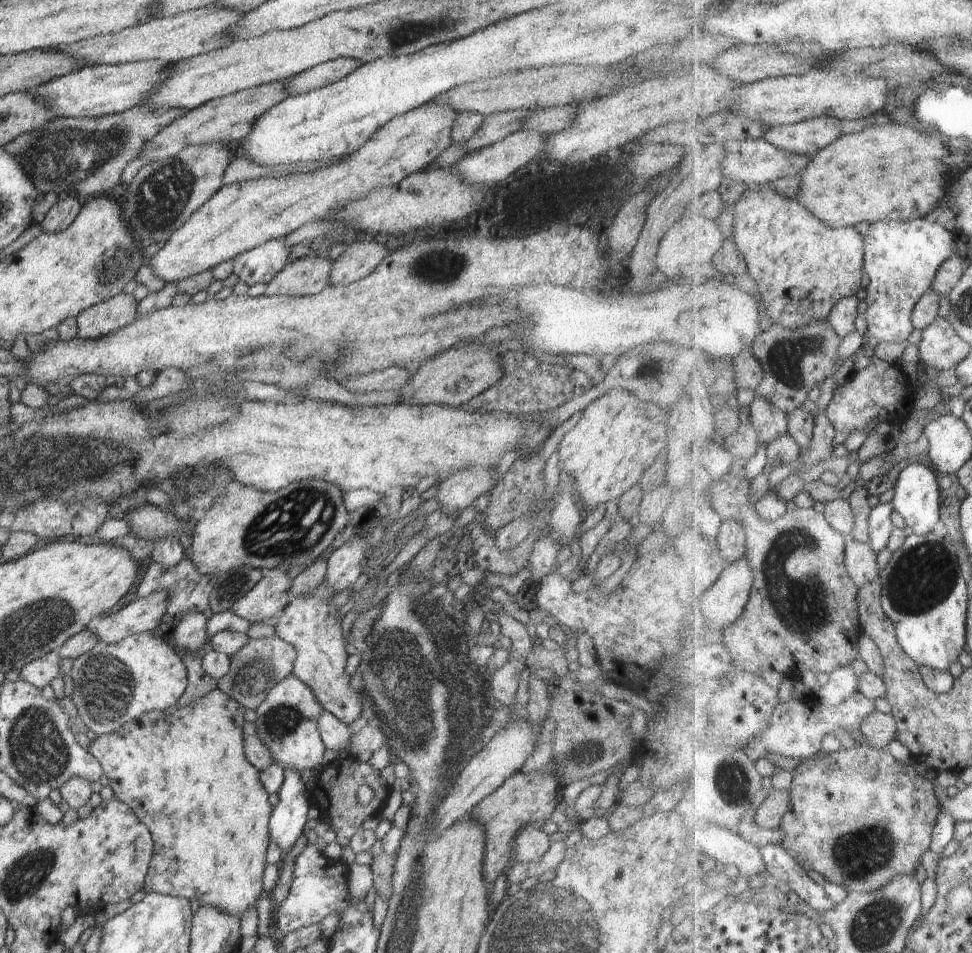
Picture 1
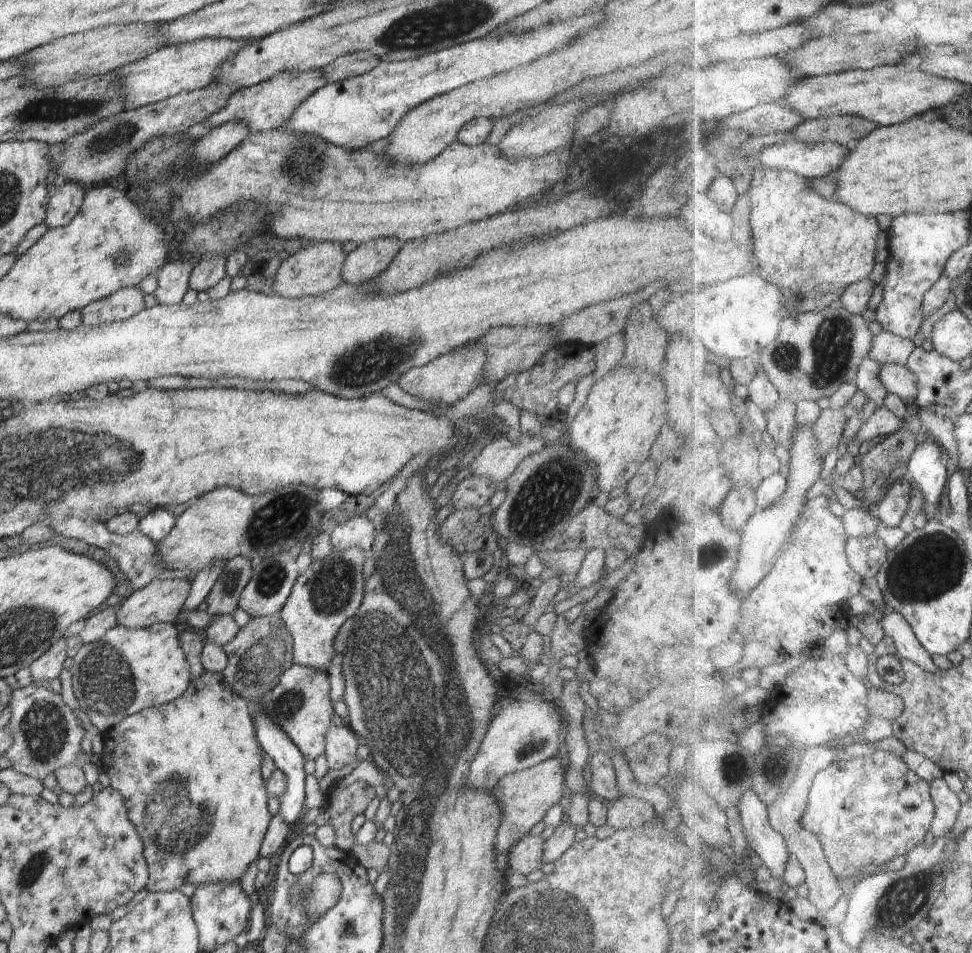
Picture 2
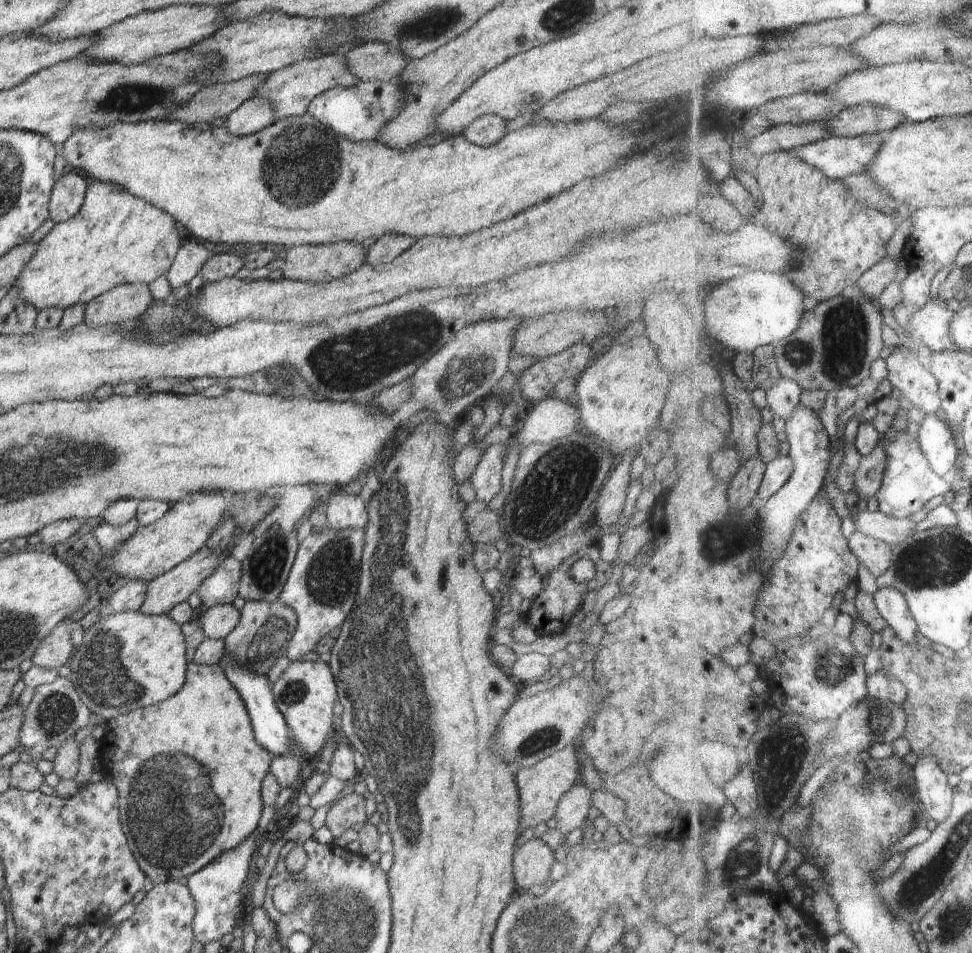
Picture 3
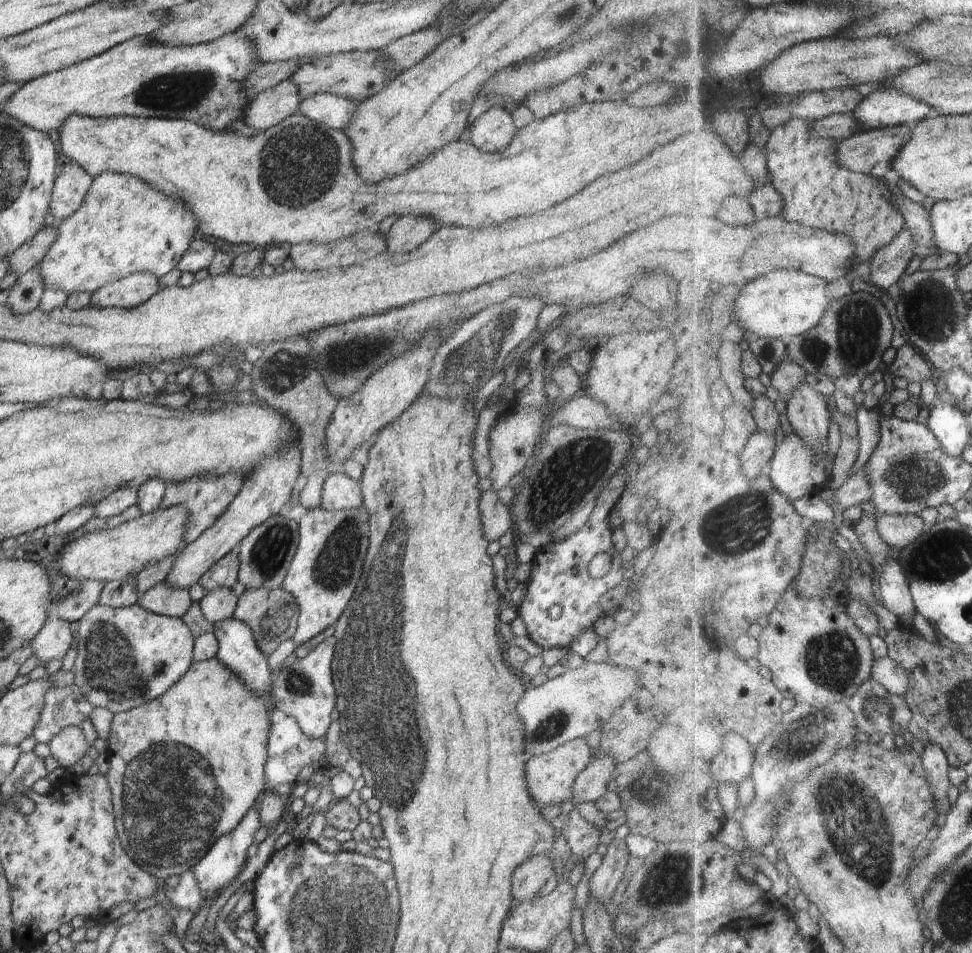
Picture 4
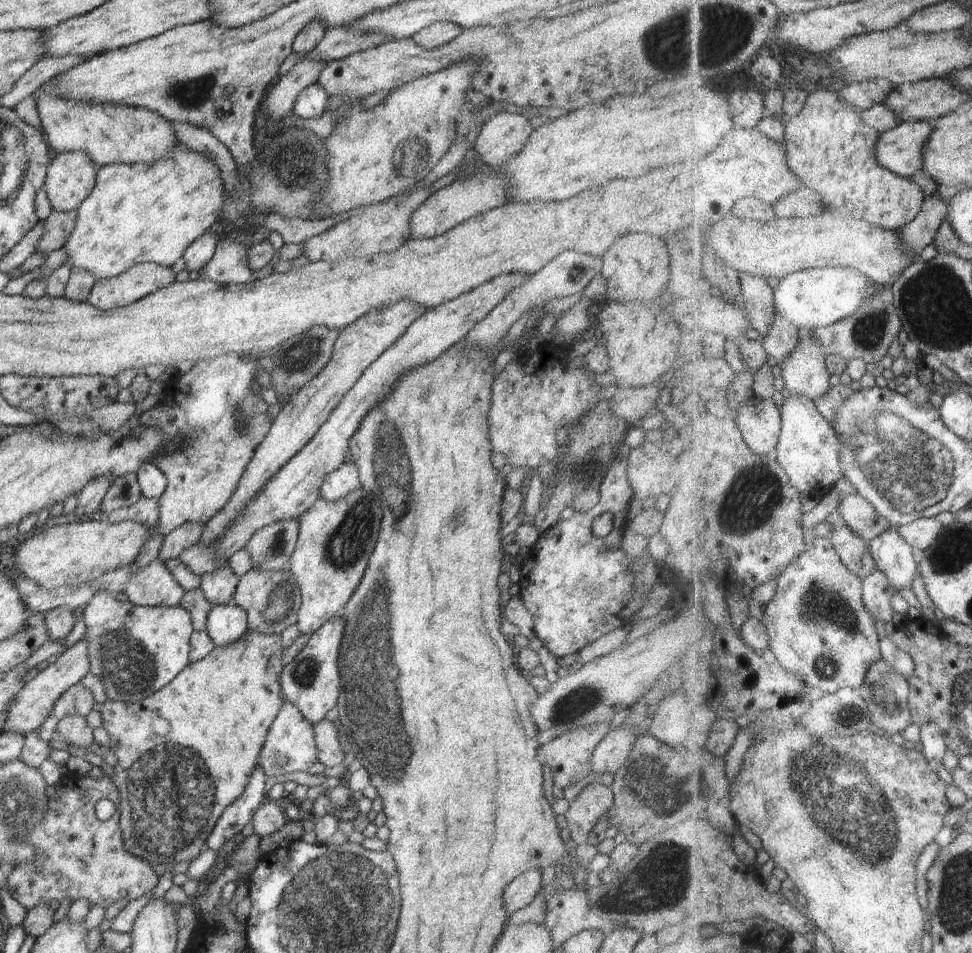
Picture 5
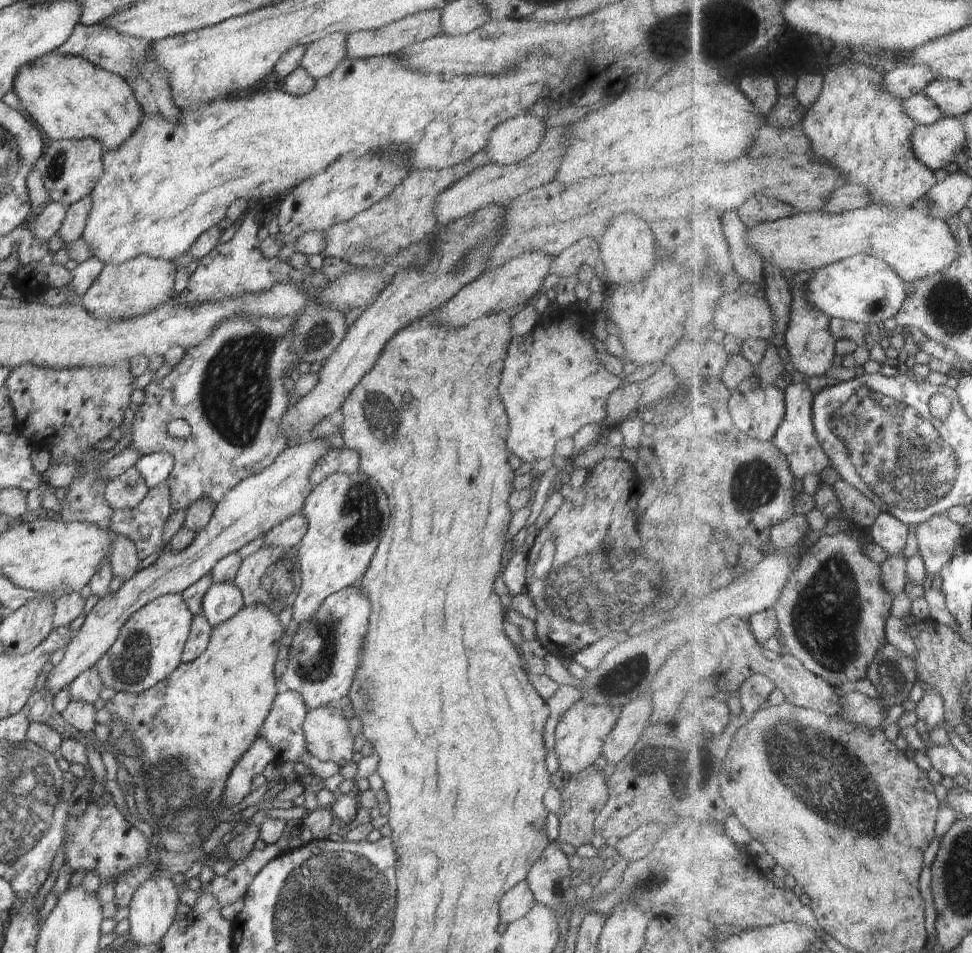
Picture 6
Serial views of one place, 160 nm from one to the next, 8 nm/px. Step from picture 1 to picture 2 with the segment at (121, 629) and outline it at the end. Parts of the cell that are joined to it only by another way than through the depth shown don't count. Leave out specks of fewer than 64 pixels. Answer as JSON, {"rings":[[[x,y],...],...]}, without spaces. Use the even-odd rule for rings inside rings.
{"rings":[[[186,579],[153,580],[120,604],[117,624],[146,628],[156,623],[176,623],[186,602],[191,582]]]}

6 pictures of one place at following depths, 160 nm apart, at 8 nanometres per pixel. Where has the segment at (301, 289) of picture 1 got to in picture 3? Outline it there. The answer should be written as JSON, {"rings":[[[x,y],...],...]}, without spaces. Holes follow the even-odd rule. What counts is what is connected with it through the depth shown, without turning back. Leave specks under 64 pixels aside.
{"rings":[[[340,241],[331,245],[300,245],[289,247],[286,255],[286,263],[282,268],[283,276],[295,281],[319,283],[337,278],[342,278],[363,265],[367,260],[367,250],[362,245]]]}

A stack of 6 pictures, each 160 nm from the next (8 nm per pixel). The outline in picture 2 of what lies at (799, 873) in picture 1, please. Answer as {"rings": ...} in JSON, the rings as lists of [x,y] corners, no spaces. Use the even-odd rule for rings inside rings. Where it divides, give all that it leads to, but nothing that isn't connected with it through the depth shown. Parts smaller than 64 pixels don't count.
{"rings":[[[755,790],[748,791],[738,812],[746,828],[749,849],[761,857],[774,878],[784,880],[793,854],[786,837],[774,828],[767,802]]]}

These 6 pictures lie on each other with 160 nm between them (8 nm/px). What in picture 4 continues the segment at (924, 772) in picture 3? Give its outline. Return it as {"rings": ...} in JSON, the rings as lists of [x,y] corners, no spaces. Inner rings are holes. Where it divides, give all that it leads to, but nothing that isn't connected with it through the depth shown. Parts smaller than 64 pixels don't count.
{"rings":[[[940,743],[927,745],[923,754],[924,764],[929,774],[930,784],[933,786],[937,798],[940,814],[950,812],[953,807],[948,790],[953,785],[951,781],[951,765],[946,749]]]}

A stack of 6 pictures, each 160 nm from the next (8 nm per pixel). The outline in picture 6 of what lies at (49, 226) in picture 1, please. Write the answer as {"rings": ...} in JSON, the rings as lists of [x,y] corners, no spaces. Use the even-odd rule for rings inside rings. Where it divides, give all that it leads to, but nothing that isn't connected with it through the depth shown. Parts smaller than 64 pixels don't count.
{"rings":[[[60,140],[50,142],[35,168],[40,172],[43,186],[51,201],[62,202],[70,207],[86,198],[102,177],[102,156],[104,150],[98,140]]]}

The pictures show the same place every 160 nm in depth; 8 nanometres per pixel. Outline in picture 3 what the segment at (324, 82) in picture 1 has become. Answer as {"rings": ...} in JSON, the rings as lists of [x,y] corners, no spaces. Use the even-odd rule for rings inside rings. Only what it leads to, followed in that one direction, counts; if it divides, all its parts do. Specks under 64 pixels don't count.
{"rings":[[[368,41],[345,55],[349,71],[362,81],[389,81],[398,77],[409,61],[392,45]]]}

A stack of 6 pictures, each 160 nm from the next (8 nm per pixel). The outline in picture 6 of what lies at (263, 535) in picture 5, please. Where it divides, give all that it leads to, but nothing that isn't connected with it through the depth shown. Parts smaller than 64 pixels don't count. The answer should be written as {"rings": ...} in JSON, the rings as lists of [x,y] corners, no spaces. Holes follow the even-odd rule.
{"rings":[[[302,513],[294,514],[265,534],[262,538],[262,548],[297,549],[306,535],[307,529],[308,524]]]}

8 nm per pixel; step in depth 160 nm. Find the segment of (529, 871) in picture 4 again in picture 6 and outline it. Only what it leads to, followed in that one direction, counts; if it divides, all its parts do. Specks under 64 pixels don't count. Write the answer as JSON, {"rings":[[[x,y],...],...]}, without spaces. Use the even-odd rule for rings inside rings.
{"rings":[[[520,882],[518,886],[514,886],[500,902],[500,922],[502,924],[510,924],[518,918],[523,918],[537,901],[535,900],[532,890],[528,888],[526,882]]]}

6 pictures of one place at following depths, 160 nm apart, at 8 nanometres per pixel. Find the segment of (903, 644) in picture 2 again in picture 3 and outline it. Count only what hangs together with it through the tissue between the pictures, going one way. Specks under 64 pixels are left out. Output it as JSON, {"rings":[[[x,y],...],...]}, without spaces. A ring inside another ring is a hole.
{"rings":[[[881,587],[875,594],[882,616],[895,628],[898,636],[909,645],[918,644],[919,624],[914,618],[905,594],[896,587]]]}

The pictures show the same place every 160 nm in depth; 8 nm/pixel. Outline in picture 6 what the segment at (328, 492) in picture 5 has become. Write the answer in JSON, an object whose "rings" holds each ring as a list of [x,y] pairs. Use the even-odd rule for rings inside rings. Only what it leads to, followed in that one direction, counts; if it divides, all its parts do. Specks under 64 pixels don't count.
{"rings":[[[338,448],[328,452],[324,456],[324,460],[320,460],[320,464],[314,468],[314,472],[310,474],[310,482],[314,487],[322,484],[328,476],[332,474],[356,474],[360,471],[359,456],[351,448]]]}

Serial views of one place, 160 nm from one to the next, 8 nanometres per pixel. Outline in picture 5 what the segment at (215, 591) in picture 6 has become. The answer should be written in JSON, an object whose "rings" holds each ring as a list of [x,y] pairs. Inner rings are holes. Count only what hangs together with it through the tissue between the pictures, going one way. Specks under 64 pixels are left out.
{"rings":[[[232,603],[215,604],[208,611],[205,630],[215,645],[232,644],[248,629],[246,611],[239,606]]]}

